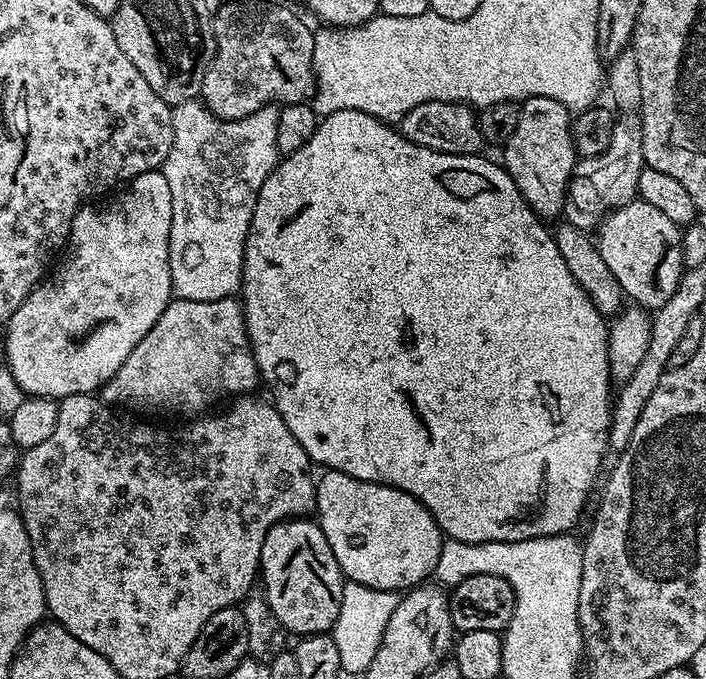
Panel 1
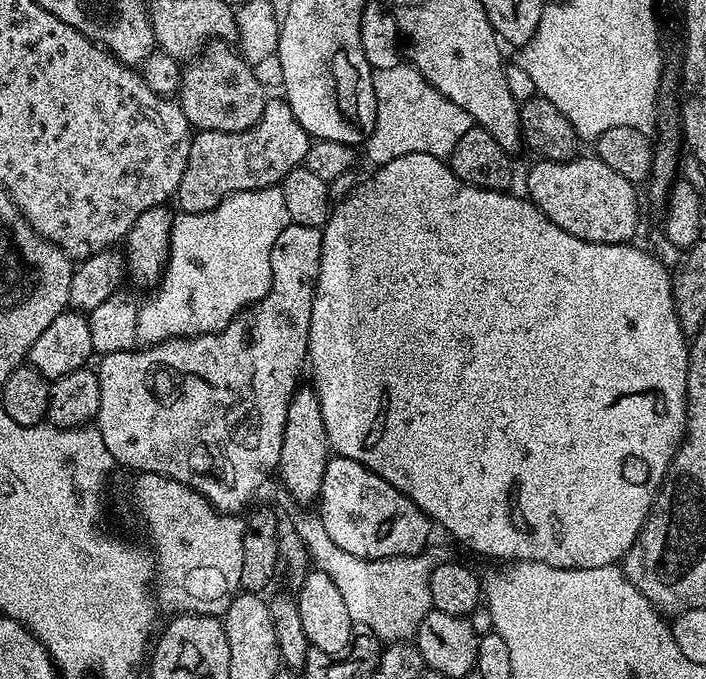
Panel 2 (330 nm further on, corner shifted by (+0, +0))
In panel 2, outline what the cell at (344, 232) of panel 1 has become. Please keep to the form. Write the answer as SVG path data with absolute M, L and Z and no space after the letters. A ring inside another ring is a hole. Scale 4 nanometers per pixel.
M411 152L402 158L384 160L381 168L373 174L372 180L365 184L357 183L353 191L343 197L340 205L333 207L328 213L328 221L322 229L322 258L318 266L316 293L310 310L310 330L308 331L307 367L312 367L311 387L318 398L318 406L322 410L322 422L326 426L326 438L329 449L337 456L345 456L362 466L366 466L374 474L378 474L390 486L394 486L403 496L410 498L417 508L428 517L429 521L441 524L460 544L465 544L472 552L480 556L497 556L500 562L517 560L533 560L555 568L597 568L607 564L623 561L630 546L638 538L642 526L648 520L648 512L656 500L656 492L664 475L672 464L681 440L688 427L688 349L689 341L678 322L678 314L672 301L672 277L669 269L656 256L635 248L635 243L627 244L595 244L582 238L574 238L574 234L566 234L554 222L542 214L542 210L523 195L511 196L508 190L479 188L473 184L462 182L462 178L454 175L451 167L441 157L431 156L428 152Z

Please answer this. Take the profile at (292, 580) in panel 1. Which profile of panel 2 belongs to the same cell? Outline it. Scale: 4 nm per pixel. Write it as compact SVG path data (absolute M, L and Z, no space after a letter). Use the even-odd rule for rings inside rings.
M308 386L297 387L286 410L286 430L282 430L282 454L278 469L278 477L295 503L308 506L311 500L313 503L319 497L322 474L326 472L329 459L326 426L322 422L322 410L318 406L315 391Z

